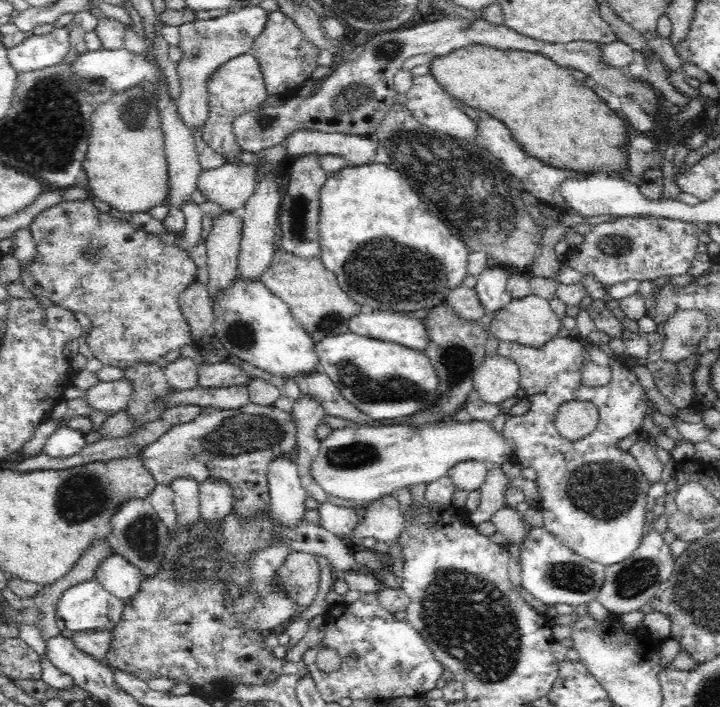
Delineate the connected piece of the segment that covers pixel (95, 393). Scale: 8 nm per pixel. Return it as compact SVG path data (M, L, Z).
M123 377L116 381L100 381L85 390L83 398L94 411L110 417L111 414L116 414L125 407L131 392L131 384Z

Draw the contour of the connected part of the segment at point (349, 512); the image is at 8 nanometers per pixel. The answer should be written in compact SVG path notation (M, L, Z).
M326 502L326 504L319 506L318 510L321 518L321 527L346 542L348 542L347 539L350 538L362 518L361 510L353 508L351 505L342 507Z

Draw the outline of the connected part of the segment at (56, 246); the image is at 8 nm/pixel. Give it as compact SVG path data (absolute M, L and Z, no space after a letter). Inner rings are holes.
M91 199L74 201L62 201L45 210L36 216L36 219L30 224L30 230L33 234L33 239L36 243L36 256L28 266L22 266L21 277L23 285L38 297L45 297L52 300L58 306L62 306L72 311L80 311L86 314L91 320L92 329L87 337L87 345L93 352L94 356L98 358L106 366L118 366L118 368L125 369L130 365L136 364L138 361L142 363L156 363L160 358L174 350L180 348L185 344L193 344L191 334L189 334L189 327L185 322L184 315L181 314L179 305L179 296L191 284L197 282L198 266L192 261L192 258L186 251L178 248L175 244L168 244L160 241L160 237L154 234L149 234L143 230L137 230L132 226L130 220L120 220L112 218L108 213L102 214L100 210L94 206Z

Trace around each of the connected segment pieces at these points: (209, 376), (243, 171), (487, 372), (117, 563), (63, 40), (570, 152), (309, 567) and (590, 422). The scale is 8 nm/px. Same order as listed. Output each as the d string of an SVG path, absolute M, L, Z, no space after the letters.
M239 362L200 363L197 386L199 388L228 388L247 385L252 378L239 367Z
M256 162L224 163L215 169L203 170L197 180L197 189L206 200L220 205L224 211L243 207L254 195L260 170Z
M494 354L486 356L475 372L474 396L481 402L501 405L515 396L520 384L519 369L511 358Z
M112 554L98 566L94 574L97 581L122 603L130 601L140 590L145 576L124 556Z
M65 27L54 28L46 35L32 35L24 39L18 46L9 48L7 55L17 74L28 73L59 64L68 54L69 46Z
M470 44L447 55L437 56L428 67L436 83L452 98L500 120L512 138L520 144L521 150L541 160L543 164L576 172L604 174L618 180L637 183L644 180L644 172L632 176L626 167L628 151L622 148L629 144L629 138L633 134L630 126L618 117L616 111L608 107L604 99L572 76L570 69L560 67L547 56L525 50L500 50Z
M296 551L288 558L284 568L276 572L276 584L279 584L280 589L288 591L288 595L292 596L304 611L318 594L320 572L316 555Z
M570 400L560 406L555 426L563 438L580 440L596 430L598 420L599 411L595 404L585 400Z

